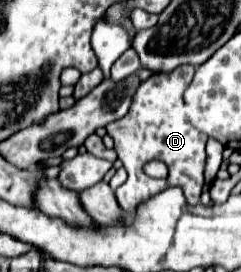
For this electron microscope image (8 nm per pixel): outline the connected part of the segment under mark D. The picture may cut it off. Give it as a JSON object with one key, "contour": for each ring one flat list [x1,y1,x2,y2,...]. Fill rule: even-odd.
{"contour":[[181,65,171,73,151,75,135,91,127,115,107,125,107,133,115,141,117,157,127,169,127,181,121,187,117,187,117,201,127,217,135,213,137,205,141,205,143,201,147,201,155,193,161,193,167,187,181,187,183,195,187,197,187,203,199,205,203,189,203,171,207,163,207,153,205,153,207,135,197,131,189,123,183,105,183,91,191,83,193,75,195,75,193,65],[151,159,159,159,169,167,167,179,151,179,143,173,143,165]]}

